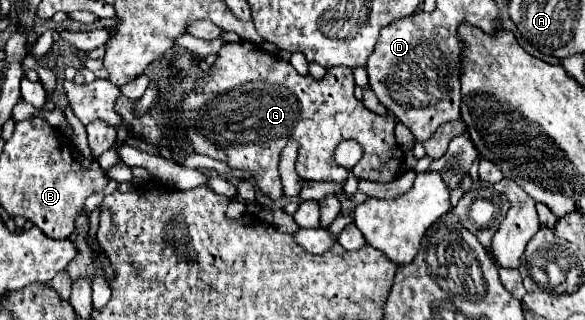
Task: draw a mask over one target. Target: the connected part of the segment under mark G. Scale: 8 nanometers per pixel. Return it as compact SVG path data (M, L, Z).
M241 40L237 44L225 44L219 50L211 72L203 72L203 76L197 78L195 88L189 90L177 106L175 116L167 116L163 100L151 106L143 116L137 116L133 110L137 100L125 98L123 94L117 98L117 114L123 118L123 126L129 128L135 140L171 148L167 134L173 134L175 138L185 140L197 154L251 172L261 192L271 200L277 200L283 196L277 170L281 148L291 140L299 142L295 170L303 180L343 184L349 172L333 162L333 150L345 138L353 138L363 146L363 158L351 170L355 178L391 182L401 176L403 156L395 140L397 118L393 114L381 116L371 112L355 98L353 90L355 80L351 68L333 66L327 68L321 80L315 80L311 74L301 76L291 62L281 56Z

